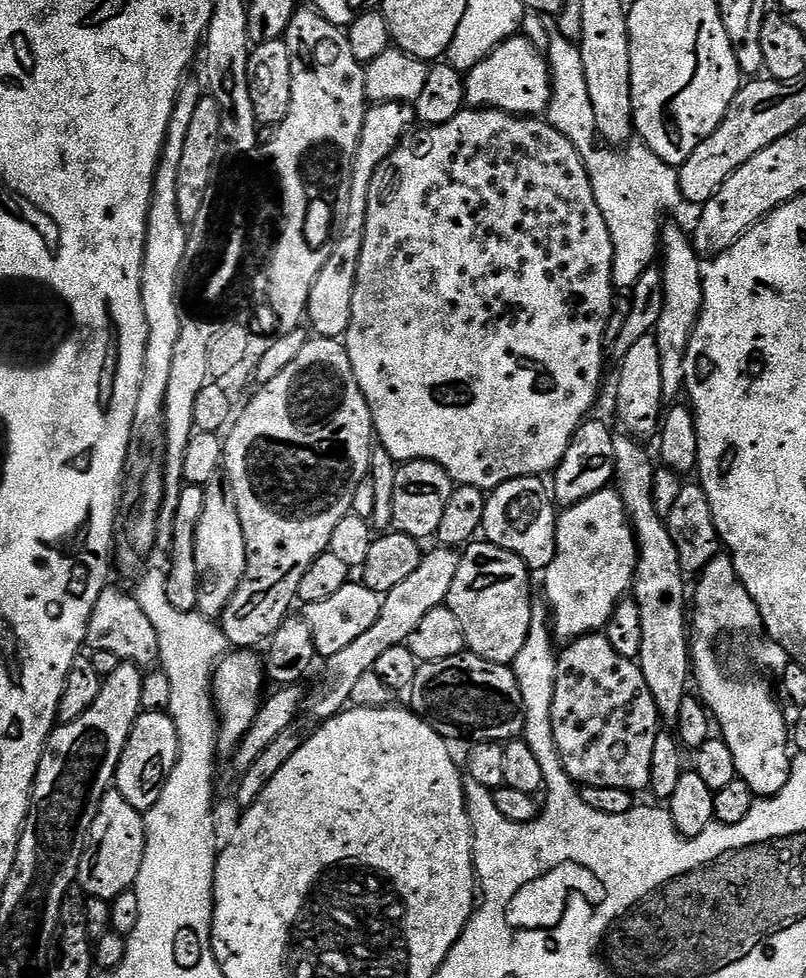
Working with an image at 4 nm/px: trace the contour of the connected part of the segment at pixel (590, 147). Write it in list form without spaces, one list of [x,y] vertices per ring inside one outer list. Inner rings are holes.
[[[547,19],[545,24],[548,34],[546,59],[552,80],[552,98],[548,104],[546,119],[552,128],[558,129],[575,146],[586,166],[594,200],[606,220],[616,250],[613,260],[613,283],[617,289],[630,290],[636,284],[638,276],[655,263],[655,256],[657,259],[662,234],[662,216],[667,210],[682,204],[679,171],[673,165],[662,162],[638,140],[631,141],[621,150],[595,148],[597,141],[593,130],[594,110],[590,103],[590,94],[587,93],[580,47],[575,41],[564,36],[555,19]]]

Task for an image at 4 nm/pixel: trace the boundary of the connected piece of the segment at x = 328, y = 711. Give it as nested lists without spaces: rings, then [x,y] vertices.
[[[436,546],[433,552],[425,551],[418,562],[418,570],[405,578],[394,590],[383,593],[378,622],[366,630],[366,634],[360,635],[346,650],[338,650],[338,654],[327,657],[324,668],[324,689],[316,697],[309,699],[306,704],[307,711],[317,721],[323,722],[340,715],[349,707],[354,686],[362,674],[375,669],[378,658],[390,646],[407,644],[410,634],[418,630],[418,622],[430,614],[430,610],[441,607],[447,601],[450,594],[450,586],[454,582],[454,574],[458,574],[461,553],[454,548]]]

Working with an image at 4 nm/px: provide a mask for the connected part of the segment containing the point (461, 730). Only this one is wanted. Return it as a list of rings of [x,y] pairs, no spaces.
[[[461,654],[421,663],[410,689],[411,711],[431,724],[449,741],[498,740],[507,742],[523,737],[524,699],[518,678],[507,664],[495,664],[481,656]]]

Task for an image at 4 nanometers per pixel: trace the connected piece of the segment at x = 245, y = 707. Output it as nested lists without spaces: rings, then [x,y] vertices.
[[[232,650],[216,665],[212,674],[212,702],[218,721],[218,748],[221,753],[235,753],[240,740],[250,730],[262,703],[260,691],[266,685],[266,664],[252,650]]]

